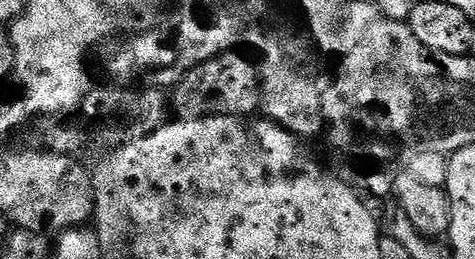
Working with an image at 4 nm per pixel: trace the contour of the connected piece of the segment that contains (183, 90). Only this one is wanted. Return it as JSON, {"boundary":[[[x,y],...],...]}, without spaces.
{"boundary":[[[238,50],[229,51],[185,73],[183,80],[170,92],[170,110],[180,119],[201,119],[205,115],[254,116],[260,110],[259,73],[246,54],[239,54]]]}

